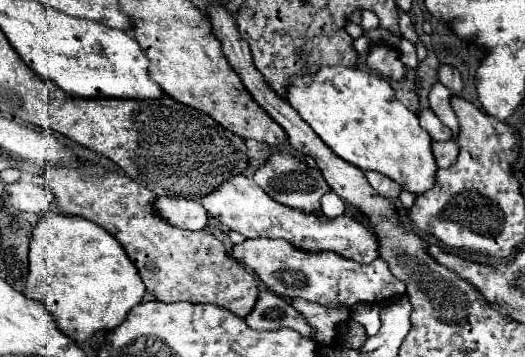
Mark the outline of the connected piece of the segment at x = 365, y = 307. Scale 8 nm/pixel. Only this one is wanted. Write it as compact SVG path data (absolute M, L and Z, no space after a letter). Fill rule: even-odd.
M358 304L358 306L352 306L352 320L360 322L366 328L368 338L376 336L378 330L380 330L378 306L374 306L374 304Z

